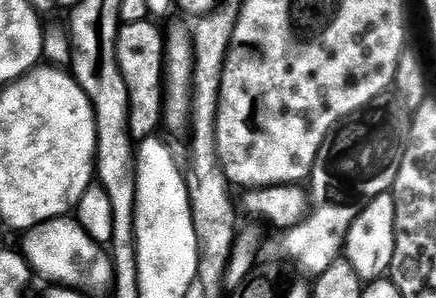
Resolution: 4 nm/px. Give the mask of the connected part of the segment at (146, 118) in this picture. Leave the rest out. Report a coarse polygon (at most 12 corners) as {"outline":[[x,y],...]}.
{"outline":[[123,23],[116,58],[141,142],[160,128],[164,32]]}

